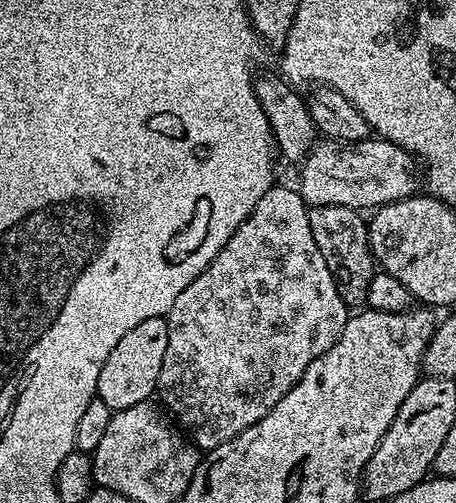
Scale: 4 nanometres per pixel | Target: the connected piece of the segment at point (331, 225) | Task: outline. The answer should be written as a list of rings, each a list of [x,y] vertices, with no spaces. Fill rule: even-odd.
[[[318,205],[308,208],[310,233],[314,233],[314,241],[334,277],[334,285],[349,309],[360,309],[367,304],[370,281],[378,270],[368,240],[368,224],[365,216],[360,215],[363,214],[357,208],[346,205]]]

